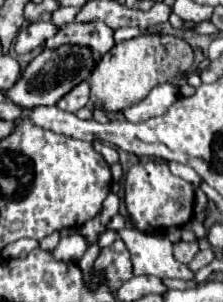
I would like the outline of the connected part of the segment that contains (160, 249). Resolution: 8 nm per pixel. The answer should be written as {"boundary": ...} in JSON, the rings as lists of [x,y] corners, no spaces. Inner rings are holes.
{"boundary":[[[129,226],[119,230],[117,234],[125,242],[131,254],[135,276],[149,274],[148,276],[157,276],[157,278],[183,278],[183,280],[193,278],[193,272],[175,260],[173,244],[169,242],[167,236],[141,234]]]}

